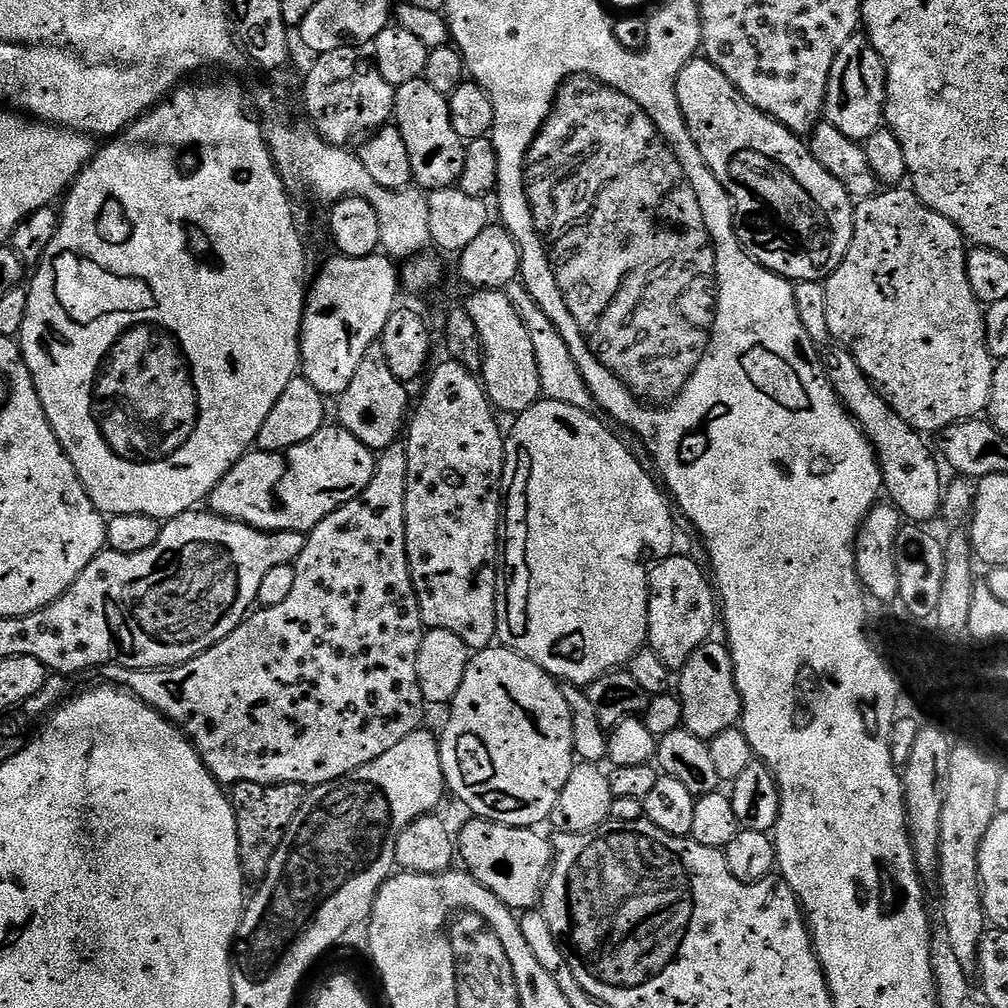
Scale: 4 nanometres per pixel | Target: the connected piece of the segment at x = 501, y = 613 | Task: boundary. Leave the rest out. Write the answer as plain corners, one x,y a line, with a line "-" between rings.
541,398
534,406
519,413
513,419
516,421
513,422
512,429
507,429
504,441
504,471
508,481
506,503
502,508
502,587
496,598
496,634
499,643
505,648
511,648
519,656
525,656
527,660
533,660
542,670
556,677
557,681
581,686
592,684
607,672
623,669
632,661
634,654
638,654
638,650
647,645
649,566
652,563
667,560
673,555
675,548
672,547
676,544
677,520
669,497
662,491
653,473
651,471
648,473
640,465
639,458
607,428
609,425
599,415
596,415
597,417
592,415
596,414
578,410
578,406
566,406
566,402
554,402

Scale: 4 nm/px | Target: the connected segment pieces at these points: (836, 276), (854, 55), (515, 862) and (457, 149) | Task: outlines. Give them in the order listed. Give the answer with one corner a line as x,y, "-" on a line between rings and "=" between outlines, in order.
892,186
887,190
877,191
875,196
859,201
852,213
852,241
842,258
842,262
823,281
826,292
826,321
829,327
830,337
839,347
848,348
860,366
866,378
886,398
886,402
892,407
907,424
921,434
939,434
946,426
957,424
963,420
974,420
985,415
992,383
994,382
994,370
997,361
992,359
988,352
986,342
986,322
984,321
985,309
980,300
970,288
970,278
966,272
966,258
968,248
964,235
950,222
950,218
942,218
930,206
926,206
908,186
=
867,35
851,36
838,50
834,66
830,70
830,82
826,88
823,119
842,130
846,138
863,142
870,138
885,123
884,103
886,102
886,82
888,68
882,62
878,50
870,43
=
472,818
469,821
469,824
458,832
458,856
461,861
464,859
463,867
471,872
472,877
479,884
493,892
507,908
513,910
535,909
541,903
544,895
544,883
548,881
548,873
552,871
553,841
547,840
536,828
515,828
479,818
=
424,79
406,82
396,88
394,126
406,141
410,153
413,181
421,189
451,188
459,185
462,166
466,166
466,142
450,122
448,97
438,94

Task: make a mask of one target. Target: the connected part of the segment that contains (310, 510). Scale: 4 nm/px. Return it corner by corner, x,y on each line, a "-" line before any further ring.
325,426
314,434
314,438
306,438
298,446
290,446
284,452
249,451
218,482
210,497
211,511
227,520
240,520
260,532
311,532
322,518
334,514
346,502
358,498
366,486
370,486
370,478
376,473
377,457
350,430
339,426

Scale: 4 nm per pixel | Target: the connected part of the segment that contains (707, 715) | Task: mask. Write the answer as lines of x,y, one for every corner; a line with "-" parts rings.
709,642
690,654
678,672
678,695
684,711
683,727
690,734
710,742
722,734
722,730
737,727
742,716
742,705
734,678
732,654
723,643

